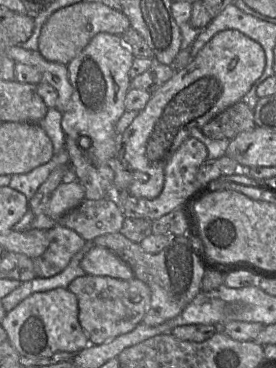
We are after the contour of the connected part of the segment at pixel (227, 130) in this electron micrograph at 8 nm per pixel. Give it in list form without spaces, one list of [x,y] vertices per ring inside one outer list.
[[[238,102],[213,117],[202,128],[203,134],[213,140],[232,140],[239,133],[256,127],[253,109]]]

